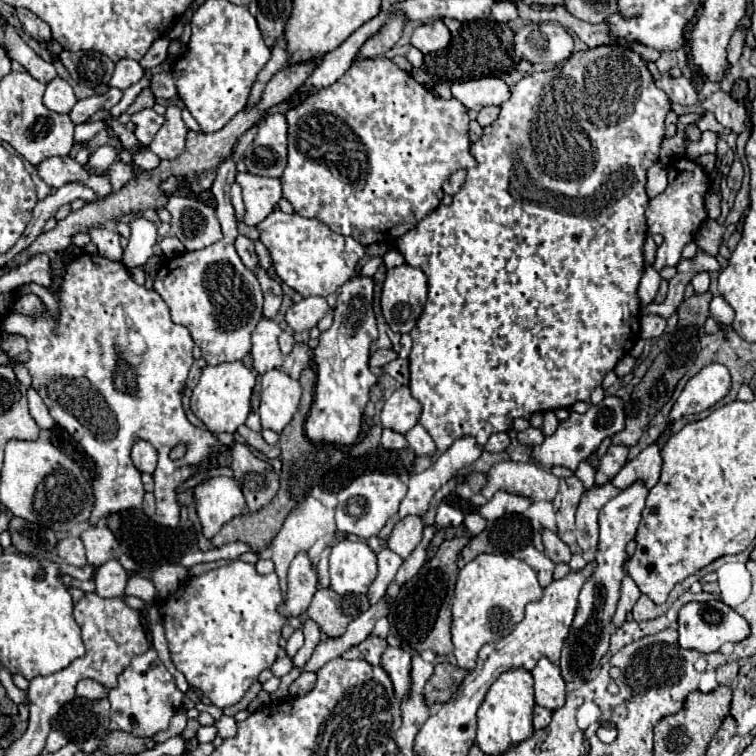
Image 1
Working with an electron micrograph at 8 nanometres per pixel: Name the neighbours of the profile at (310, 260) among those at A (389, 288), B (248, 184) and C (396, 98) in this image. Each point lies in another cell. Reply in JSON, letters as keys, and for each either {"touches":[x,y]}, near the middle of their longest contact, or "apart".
{"A":"apart","B":{"touches":[266,216]},"C":{"touches":[329,228]}}

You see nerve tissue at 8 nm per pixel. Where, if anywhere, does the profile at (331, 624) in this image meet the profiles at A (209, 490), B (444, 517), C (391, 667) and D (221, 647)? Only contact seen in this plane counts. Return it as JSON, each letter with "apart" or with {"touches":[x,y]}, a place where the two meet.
{"A":"apart","B":"apart","C":"apart","D":"apart"}

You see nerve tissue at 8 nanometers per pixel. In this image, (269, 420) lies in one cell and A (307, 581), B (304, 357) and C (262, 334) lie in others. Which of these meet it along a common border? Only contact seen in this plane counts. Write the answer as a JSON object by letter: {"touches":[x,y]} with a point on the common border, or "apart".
{"A":"apart","B":{"touches":[288,374]},"C":{"touches":[271,369]}}

